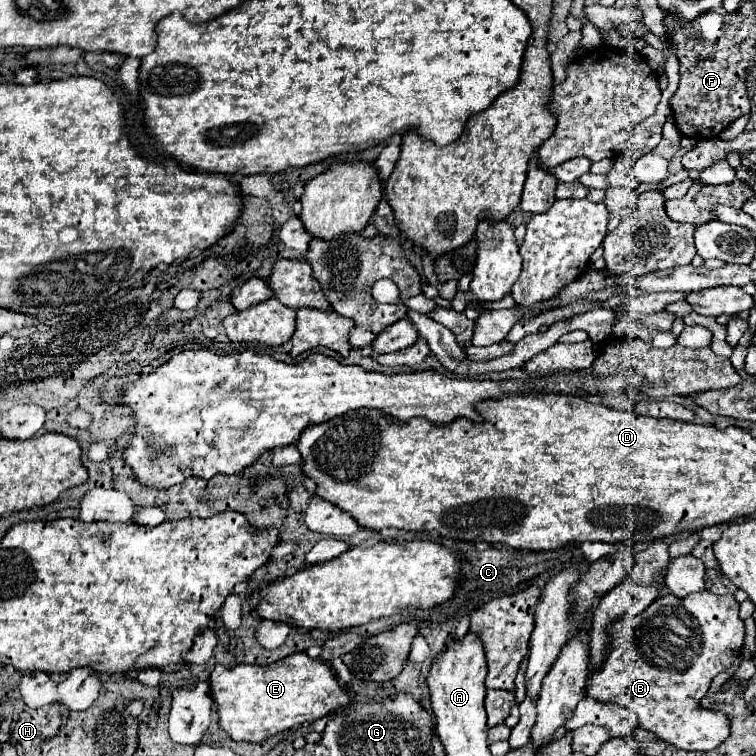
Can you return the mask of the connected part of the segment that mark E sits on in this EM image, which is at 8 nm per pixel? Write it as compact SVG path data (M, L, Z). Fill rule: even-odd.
M295 652L267 666L237 664L225 668L217 664L209 676L209 692L217 706L219 726L233 740L247 742L261 742L277 732L295 730L305 722L311 724L335 712L351 698L351 694L339 688L331 666L309 658L305 652Z

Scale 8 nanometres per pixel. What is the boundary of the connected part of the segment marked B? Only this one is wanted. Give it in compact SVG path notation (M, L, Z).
M707 590L685 598L665 594L651 602L651 606L645 608L639 616L621 616L611 622L607 634L611 636L609 650L585 686L587 696L599 702L613 702L633 710L639 716L641 728L683 750L709 752L729 738L727 714L711 708L701 708L701 698L707 694L713 678L731 668L743 646L745 626L739 618L739 602L733 594L717 596Z

